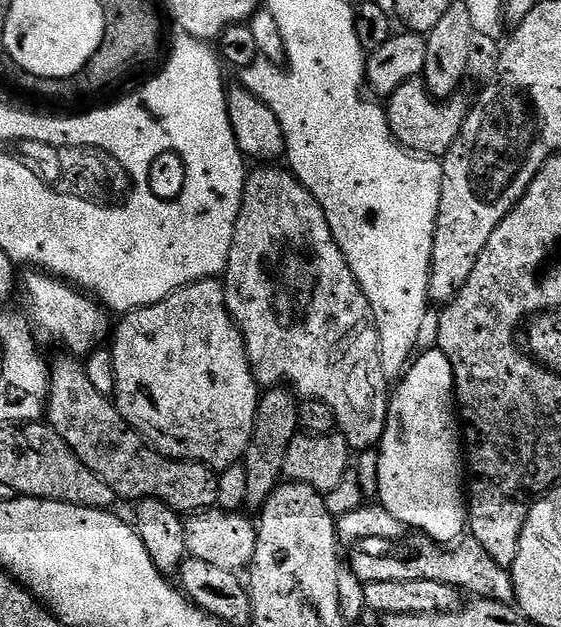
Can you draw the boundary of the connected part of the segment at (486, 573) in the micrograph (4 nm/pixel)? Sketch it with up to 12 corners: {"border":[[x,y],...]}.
{"border":[[479,542],[433,546],[414,560],[357,550],[364,585],[438,580],[514,603],[512,571]]}

